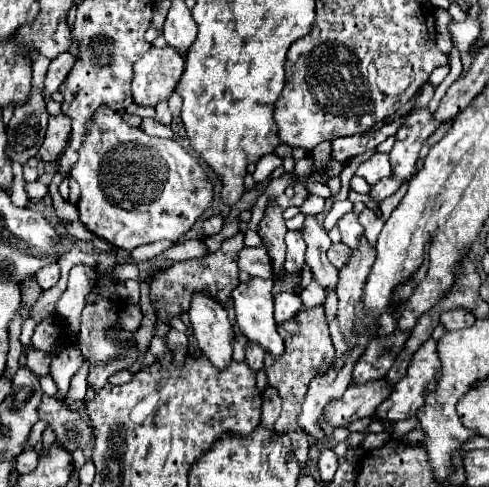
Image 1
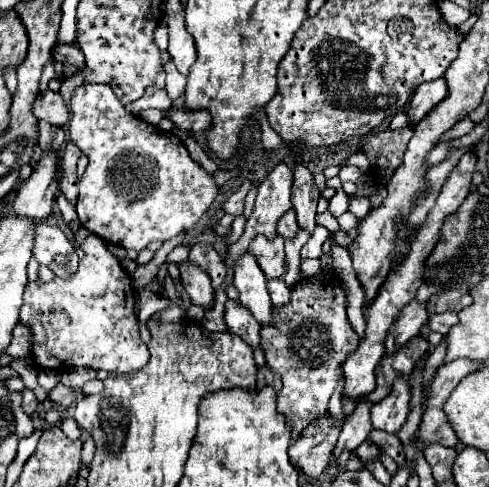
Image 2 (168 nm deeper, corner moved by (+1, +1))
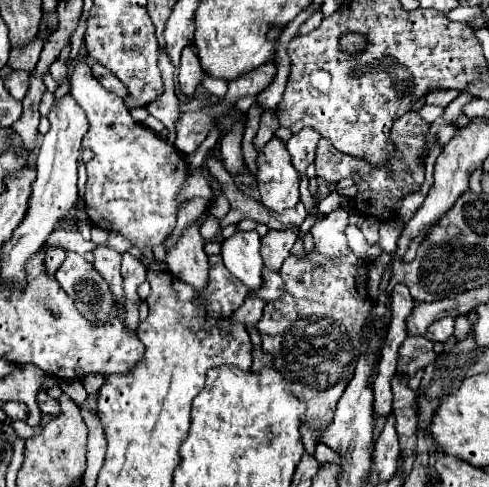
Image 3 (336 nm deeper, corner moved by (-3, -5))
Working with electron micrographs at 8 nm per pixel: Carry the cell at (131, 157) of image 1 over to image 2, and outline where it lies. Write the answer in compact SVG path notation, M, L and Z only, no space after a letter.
M81 85L75 91L71 101L69 137L89 159L89 165L79 181L79 223L107 243L141 251L151 241L169 241L171 237L191 229L219 193L213 175L189 157L179 137L175 139L171 131L161 131L159 127L129 115L109 85Z

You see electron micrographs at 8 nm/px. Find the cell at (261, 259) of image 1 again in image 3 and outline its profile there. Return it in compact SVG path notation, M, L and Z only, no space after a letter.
M289 225L287 229L281 229L281 231L271 229L267 231L265 237L261 237L261 257L265 267L273 271L281 269L285 257L291 255L291 247L297 241L297 233L299 233L299 227Z

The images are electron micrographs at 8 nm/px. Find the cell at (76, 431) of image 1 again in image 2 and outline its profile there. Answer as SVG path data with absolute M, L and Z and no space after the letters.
M25 387L25 389L23 389L23 409L25 409L29 415L33 415L33 413L37 411L37 405L39 405L39 401L37 401L35 393Z

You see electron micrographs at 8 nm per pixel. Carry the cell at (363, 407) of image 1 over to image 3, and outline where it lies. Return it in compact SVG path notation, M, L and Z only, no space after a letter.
M407 337L399 349L397 373L413 377L417 369L427 367L429 363L433 363L433 359L435 359L435 351L433 351L433 343L429 339Z

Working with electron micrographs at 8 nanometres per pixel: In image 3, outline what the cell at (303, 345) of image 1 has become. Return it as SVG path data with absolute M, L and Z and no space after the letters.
M337 209L317 223L311 233L315 247L305 257L289 255L281 267L285 293L277 301L265 303L257 331L261 345L273 355L273 367L291 381L295 397L305 401L305 427L301 441L309 455L315 453L317 431L321 423L329 423L329 411L339 403L349 379L353 379L359 345L363 341L363 327L373 309L367 293L369 263L357 257L345 237L347 211Z

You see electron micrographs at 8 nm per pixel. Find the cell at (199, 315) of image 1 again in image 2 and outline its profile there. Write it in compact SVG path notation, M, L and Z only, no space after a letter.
M181 263L181 279L183 279L183 287L189 293L191 301L205 307L213 303L213 287L211 287L211 279L205 271L201 271L195 265L189 263Z

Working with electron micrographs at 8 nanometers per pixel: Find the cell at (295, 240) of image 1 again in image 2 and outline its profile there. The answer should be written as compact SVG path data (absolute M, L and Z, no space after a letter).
M289 209L289 213L285 213L285 217L281 217L279 221L279 235L283 239L293 239L297 235L297 219L293 209Z

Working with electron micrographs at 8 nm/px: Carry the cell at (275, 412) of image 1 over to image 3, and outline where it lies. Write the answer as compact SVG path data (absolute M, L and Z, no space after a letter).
M253 347L251 353L253 353L253 365L251 365L251 371L253 373L259 373L263 367L273 367L271 355L265 353L261 347Z

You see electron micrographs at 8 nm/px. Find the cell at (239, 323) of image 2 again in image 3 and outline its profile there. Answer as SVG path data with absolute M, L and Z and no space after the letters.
M249 293L245 303L241 305L241 309L237 309L237 313L233 313L233 323L243 323L243 325L255 325L261 315L263 315L263 307L265 301L259 299L255 293Z

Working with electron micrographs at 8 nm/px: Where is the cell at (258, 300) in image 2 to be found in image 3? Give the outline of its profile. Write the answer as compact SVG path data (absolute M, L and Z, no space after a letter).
M235 231L221 243L221 255L225 267L251 291L261 287L263 259L259 255L259 233L257 231Z

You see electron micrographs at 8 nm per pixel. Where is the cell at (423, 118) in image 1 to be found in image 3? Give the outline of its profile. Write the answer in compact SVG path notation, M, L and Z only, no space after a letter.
M441 89L441 91L431 91L427 97L425 97L425 103L427 105L449 105L455 97L459 95L459 91L445 91L445 89Z

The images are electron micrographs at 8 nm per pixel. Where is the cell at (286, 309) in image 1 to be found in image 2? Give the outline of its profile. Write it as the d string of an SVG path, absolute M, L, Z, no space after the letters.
M277 279L277 281L267 281L267 289L269 289L269 295L271 295L271 301L275 307L281 307L281 305L287 305L291 301L291 289L285 285L283 279Z

